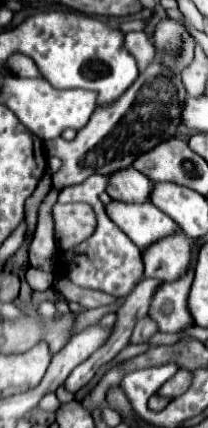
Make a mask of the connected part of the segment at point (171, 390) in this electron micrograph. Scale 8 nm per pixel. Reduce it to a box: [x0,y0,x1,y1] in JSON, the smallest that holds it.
[159,369,191,399]

